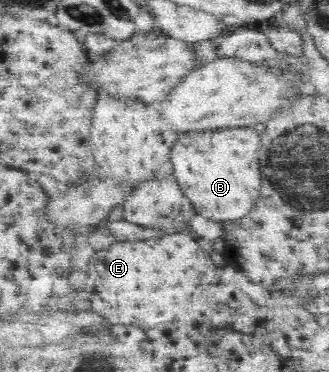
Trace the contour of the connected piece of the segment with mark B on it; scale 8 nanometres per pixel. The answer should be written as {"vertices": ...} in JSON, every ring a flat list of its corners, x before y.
{"vertices":[[221,126,203,129,203,131,191,131,191,133,177,129,173,147,167,153,166,165,171,165,171,167,165,167,163,172,181,192,182,197,187,197,193,203,193,209,197,215,219,222,240,220,243,215,247,215,253,209,255,201,261,195,262,183,261,175,259,175,259,161,257,161,260,145,259,137,257,137,259,132,257,128,239,126]]}

